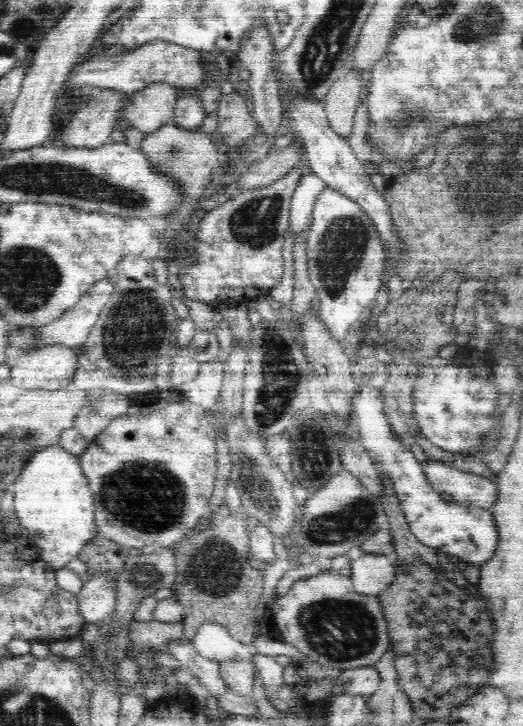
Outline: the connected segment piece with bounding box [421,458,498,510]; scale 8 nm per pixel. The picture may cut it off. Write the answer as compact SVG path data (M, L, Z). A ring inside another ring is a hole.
M430 458L421 465L428 482L440 496L449 494L454 498L454 502L464 507L493 509L498 498L495 480L471 472L462 472L456 467Z

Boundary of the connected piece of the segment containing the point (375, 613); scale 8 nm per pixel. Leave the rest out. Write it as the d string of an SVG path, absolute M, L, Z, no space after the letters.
M328 570L322 573L319 573L316 576L311 576L308 578L300 579L299 581L294 582L294 584L290 587L290 590L275 600L274 606L269 608L266 612L268 619L268 637L272 638L272 640L281 640L286 643L290 643L294 646L294 648L298 649L300 653L307 656L308 660L312 662L317 662L322 666L332 666L332 668L338 668L340 671L350 670L355 668L360 668L363 666L370 666L376 664L380 658L382 658L382 654L386 652L390 646L388 629L387 629L387 620L384 618L382 614L382 607L380 601L378 600L377 595L363 595L354 590L351 578L349 576L343 575L338 571Z

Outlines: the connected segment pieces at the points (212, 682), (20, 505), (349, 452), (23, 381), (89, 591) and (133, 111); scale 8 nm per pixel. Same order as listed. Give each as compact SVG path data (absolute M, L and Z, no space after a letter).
M190 638L169 640L167 644L167 653L178 660L180 668L193 674L203 684L208 694L218 696L227 690L219 673L219 661L196 652Z
M59 445L37 450L10 489L16 494L13 502L21 526L40 549L42 560L56 571L64 568L98 533L94 498L89 489L89 480L80 467L79 456L76 458Z
M352 439L341 444L340 459L344 470L352 473L374 495L380 497L384 490L380 474L360 440Z
M54 344L40 348L40 350L32 350L16 356L16 358L7 357L8 366L12 370L10 377L11 382L18 388L26 388L26 390L54 390L54 388L64 388L68 382L76 375L80 369L78 357L73 347L66 347L62 344Z
M96 574L75 594L79 613L86 623L98 624L115 609L116 585L116 576Z
M154 82L128 98L132 102L123 110L124 114L134 128L146 134L173 122L174 105L180 97L174 86Z

